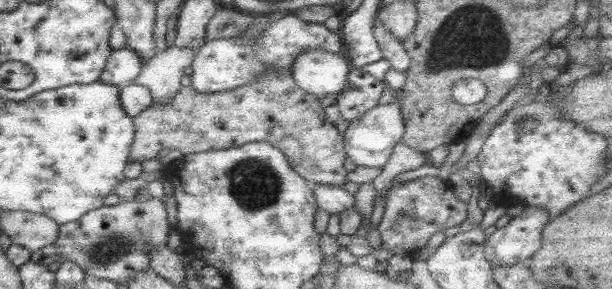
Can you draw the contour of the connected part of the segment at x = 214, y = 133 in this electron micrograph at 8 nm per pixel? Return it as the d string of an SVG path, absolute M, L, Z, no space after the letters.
M286 68L268 70L255 82L225 92L203 94L192 86L182 86L169 102L165 104L153 102L149 108L134 116L133 122L135 132L129 152L130 162L153 160L163 149L175 149L179 150L181 155L191 155L207 150L241 147L243 144L268 143L283 152L293 171L311 185L342 187L347 183L343 135L339 133L335 124L325 119L320 99L299 88L291 72Z

